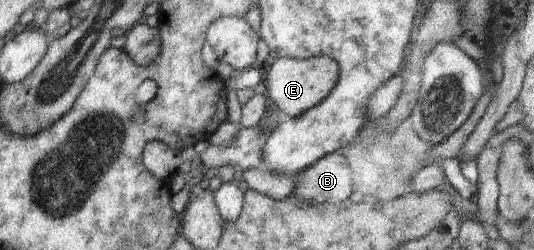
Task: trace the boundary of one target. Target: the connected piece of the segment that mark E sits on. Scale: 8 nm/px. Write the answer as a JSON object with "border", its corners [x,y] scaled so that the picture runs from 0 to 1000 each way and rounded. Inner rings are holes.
{"border":[[[614,220],[582,224],[566,240],[519,232],[519,244],[493,276],[502,408],[528,464],[556,468],[594,424],[633,340],[637,268],[629,236]]]}

